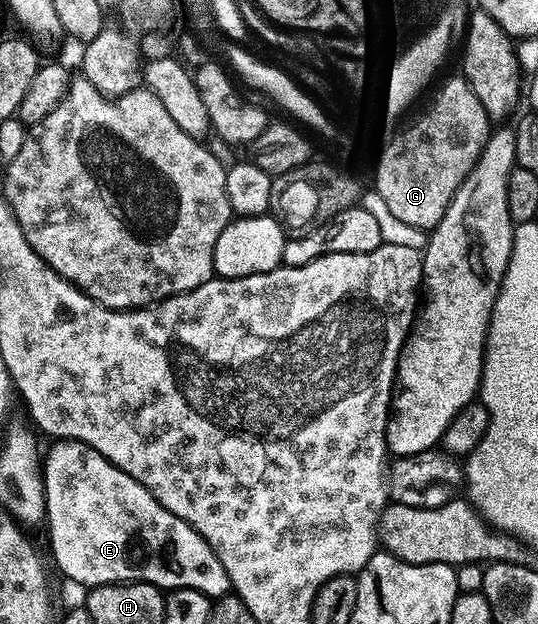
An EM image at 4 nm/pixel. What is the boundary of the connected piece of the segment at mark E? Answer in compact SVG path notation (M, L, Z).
M58 440L53 445L54 447L47 454L45 451L44 454L46 492L44 522L46 526L50 525L50 550L54 553L54 560L64 577L79 582L80 585L86 586L85 588L103 586L113 582L147 582L166 592L179 590L180 588L192 588L196 592L204 592L212 600L227 597L231 593L232 587L228 580L228 572L224 572L224 564L220 564L216 552L212 552L212 548L188 523L180 520L180 516L172 516L172 512L168 512L168 508L164 508L164 504L160 504L160 500L156 500L156 496L152 496L152 492L148 488L144 488L144 484L140 484L135 478L128 476L128 472L116 468L116 464L112 464L104 456L100 456L100 452L96 452L96 448L92 448L88 444L73 440Z

